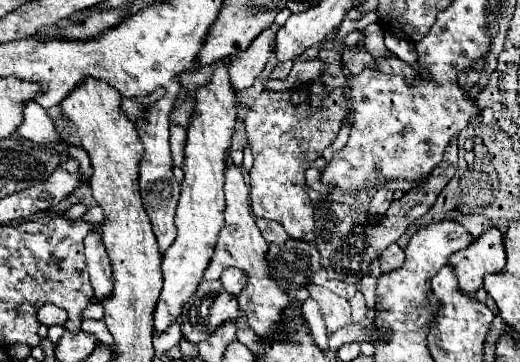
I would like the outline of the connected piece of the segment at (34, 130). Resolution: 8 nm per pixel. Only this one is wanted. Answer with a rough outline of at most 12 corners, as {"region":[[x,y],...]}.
{"region":[[35,101],[25,103],[17,135],[79,161],[93,175],[89,153],[65,143],[53,119]]}

